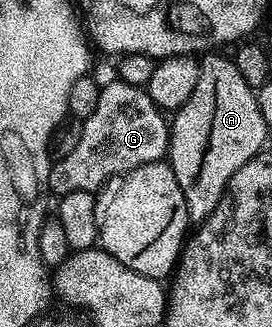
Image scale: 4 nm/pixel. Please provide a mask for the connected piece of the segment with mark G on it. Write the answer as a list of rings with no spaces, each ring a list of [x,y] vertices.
[[[119,81],[102,88],[100,102],[96,104],[92,117],[82,120],[80,145],[76,145],[76,149],[68,153],[68,157],[53,160],[48,187],[49,190],[54,190],[55,196],[58,197],[81,191],[97,193],[112,177],[128,173],[140,165],[163,162],[167,158],[169,149],[170,128],[167,116],[159,111],[145,87],[128,85]]]

